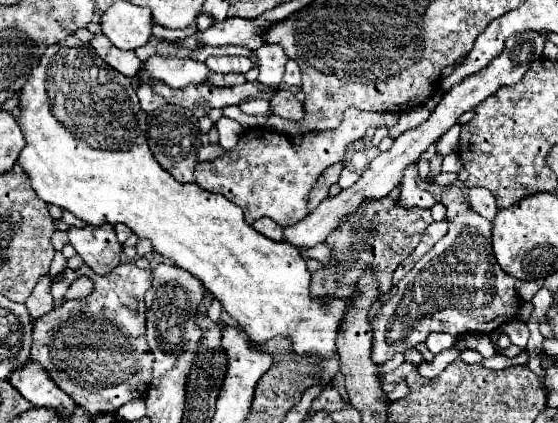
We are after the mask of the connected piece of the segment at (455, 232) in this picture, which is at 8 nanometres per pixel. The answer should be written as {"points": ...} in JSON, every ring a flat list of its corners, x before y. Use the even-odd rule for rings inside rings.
{"points":[[459,183,443,187,439,201,447,209,447,215,445,215,445,219,449,221,447,235,427,255,423,255,415,263,415,267,397,285,397,293,379,309,379,313,371,321,373,325,371,359,375,359,377,365,383,365,395,353,405,353,417,343,427,341,429,333,449,333,455,337,463,333,493,333,495,329,501,327,501,323,513,319,515,313,519,311,521,301,515,291,515,277,503,273,493,255,491,223,469,207,465,199,465,191,463,187,459,187]]}

